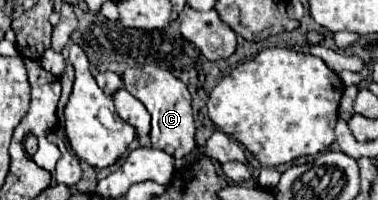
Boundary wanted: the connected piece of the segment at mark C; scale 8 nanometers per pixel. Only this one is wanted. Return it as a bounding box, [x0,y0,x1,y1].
[122,65,196,159]

